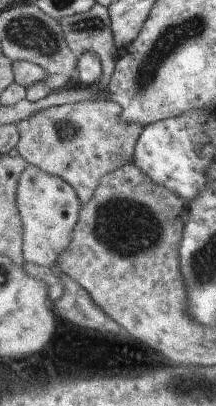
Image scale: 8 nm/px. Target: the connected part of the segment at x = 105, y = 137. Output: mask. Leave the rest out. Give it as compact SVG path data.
M112 100L84 101L77 104L51 106L32 115L28 120L18 123L20 141L18 153L32 165L48 173L63 177L79 193L83 205L94 196L96 188L103 177L115 172L118 168L134 163L135 149L141 133L149 126L123 120L123 107Z

